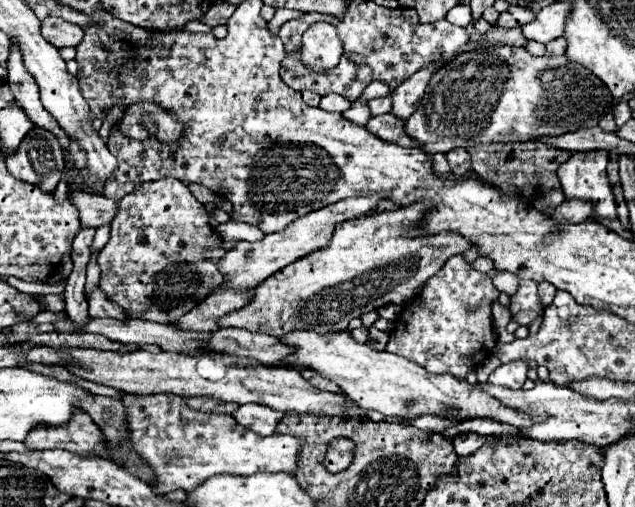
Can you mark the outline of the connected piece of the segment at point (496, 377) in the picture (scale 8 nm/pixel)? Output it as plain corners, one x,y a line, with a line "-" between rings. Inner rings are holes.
523,360
503,364
489,376
489,384
511,388
511,390
523,388
525,380
527,380
527,364

